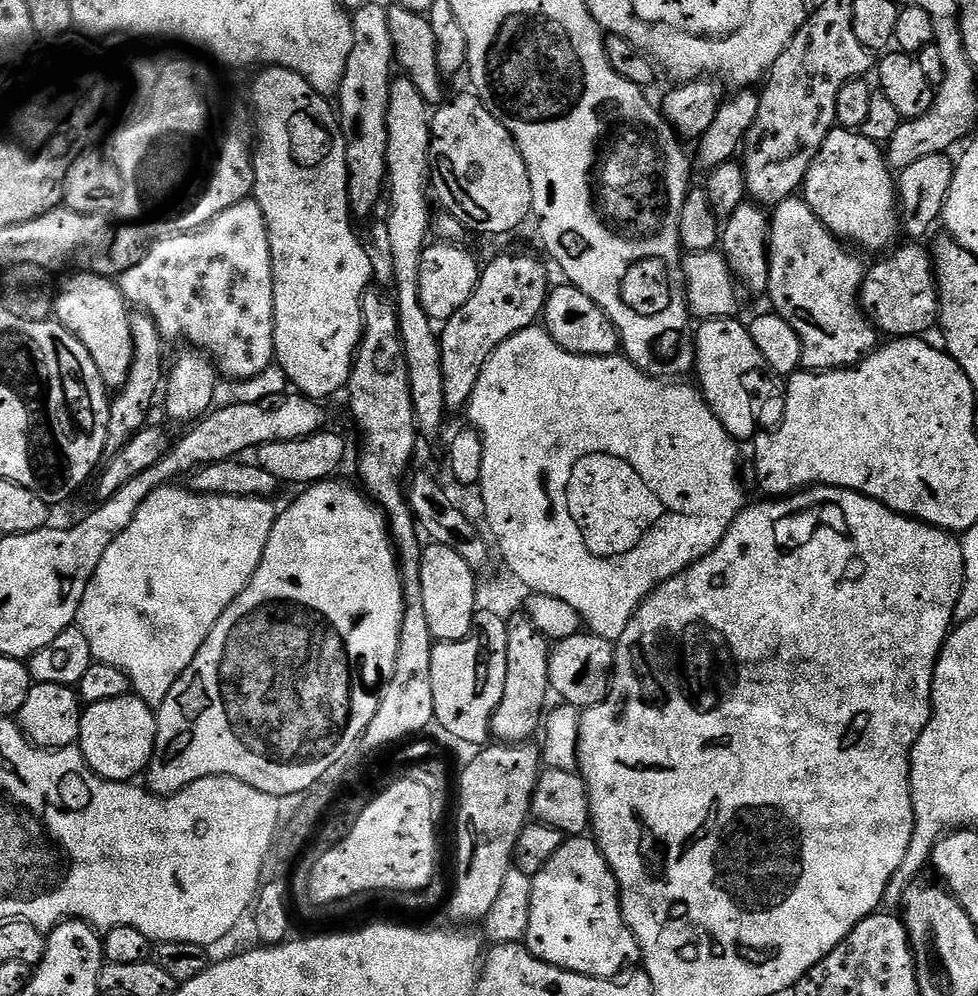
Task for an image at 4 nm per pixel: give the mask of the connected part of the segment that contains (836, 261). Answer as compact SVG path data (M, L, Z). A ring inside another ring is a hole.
M799 195L789 196L787 200L781 200L775 205L774 211L770 216L772 233L768 236L768 265L770 266L770 274L768 275L767 299L772 299L771 306L774 312L780 315L794 328L794 332L801 339L801 345L804 348L803 367L814 372L831 372L833 368L855 368L860 361L865 360L878 347L878 331L873 324L868 321L868 316L860 308L860 287L864 282L866 273L866 264L863 264L857 253L851 247L846 246L845 241L837 238L832 231L818 218L818 214L814 214L814 210L810 210L810 206Z

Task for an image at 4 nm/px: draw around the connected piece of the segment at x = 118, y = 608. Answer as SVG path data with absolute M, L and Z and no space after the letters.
M165 486L159 488L154 494L150 494L146 502L138 506L138 514L134 514L134 522L130 522L130 526L126 526L126 530L122 530L122 534L118 534L114 542L110 542L110 550L102 554L102 562L98 562L98 570L86 586L86 594L82 594L82 602L78 606L75 623L75 627L80 628L82 634L86 634L86 642L90 642L93 661L122 669L131 678L133 689L152 688L150 700L156 706L164 701L166 694L170 694L174 682L187 670L190 662L194 662L198 650L202 650L218 618L222 618L224 611L240 597L242 590L246 590L250 578L254 578L262 562L262 554L266 554L266 542L270 542L270 530L274 530L274 522L278 515L278 508L275 508L272 505L273 501L268 498L259 500L253 496L250 498L201 496L199 492L191 491L187 487L184 487L185 489L176 487L180 486Z

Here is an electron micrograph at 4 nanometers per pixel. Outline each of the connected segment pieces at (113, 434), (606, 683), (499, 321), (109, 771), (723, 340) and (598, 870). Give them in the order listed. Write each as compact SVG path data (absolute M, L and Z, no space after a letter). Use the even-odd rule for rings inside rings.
M139 310L132 312L131 334L134 338L134 362L124 387L111 397L108 410L108 447L109 453L121 452L131 440L144 431L147 422L147 411L157 403L158 393L166 380L164 368L164 335L158 330L158 322L150 314Z
M581 634L565 640L555 641L550 648L550 682L549 689L560 695L559 699L575 708L593 708L598 702L607 698L612 686L612 670L616 667L616 650L613 641Z
M504 252L501 256L493 258L489 264L483 265L480 281L470 294L470 302L458 310L451 318L443 321L444 333L439 333L441 350L441 372L444 375L445 384L445 406L449 413L463 413L472 401L474 388L478 386L478 378L486 366L486 362L494 354L502 342L506 342L514 334L533 327L543 317L544 304L548 300L550 283L548 284L548 268L536 256L528 252Z
M140 694L110 698L106 702L89 704L80 717L78 747L86 762L102 778L132 782L147 769L156 745L156 712Z
M729 318L727 320L705 320L695 329L694 339L696 341L696 368L700 372L698 387L704 393L704 400L714 410L718 422L738 442L751 441L761 431L760 425L760 399L767 392L776 388L777 377L768 367L766 359L759 353L754 344L754 338L749 332L747 323L739 324L739 319Z
M591 835L567 837L558 854L554 854L543 870L531 879L529 925L522 943L530 954L534 954L534 958L567 972L599 980L619 977L625 970L635 969L641 963L638 942L630 926L626 926L626 918L622 918L620 887Z

